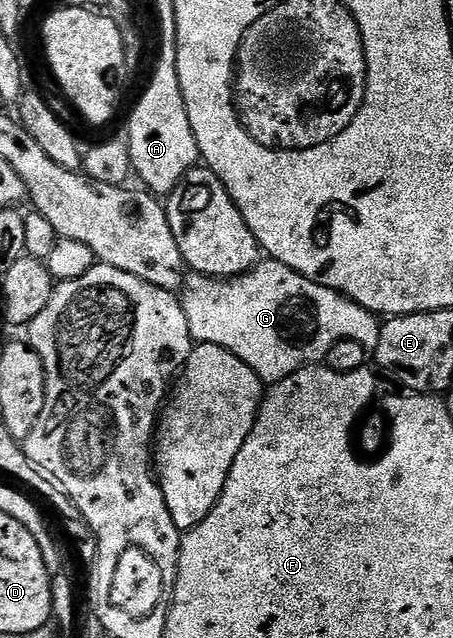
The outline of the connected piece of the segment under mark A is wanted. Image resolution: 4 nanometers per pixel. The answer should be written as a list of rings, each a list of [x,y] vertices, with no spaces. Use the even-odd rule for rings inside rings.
[[[172,24],[162,30],[162,55],[158,67],[146,86],[146,91],[138,98],[134,111],[130,114],[130,138],[128,137],[133,173],[147,191],[158,196],[173,192],[176,184],[195,166],[200,155],[192,124],[188,120],[188,108],[180,88],[178,75],[178,33]]]

